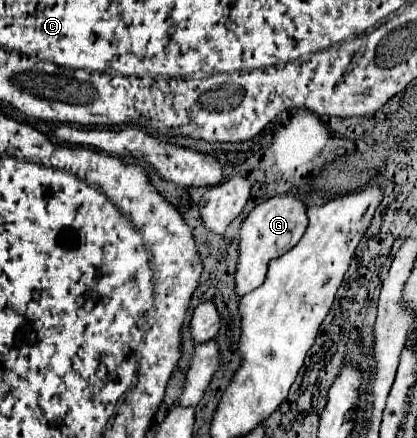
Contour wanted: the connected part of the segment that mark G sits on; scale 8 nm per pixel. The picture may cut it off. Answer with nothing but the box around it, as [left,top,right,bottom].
[235,195,307,295]

